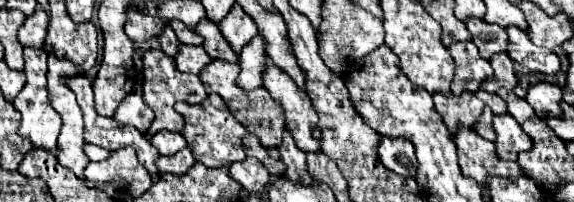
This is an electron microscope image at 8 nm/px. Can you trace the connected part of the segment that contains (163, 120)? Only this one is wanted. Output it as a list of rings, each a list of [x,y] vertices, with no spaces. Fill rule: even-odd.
[[[147,50],[143,54],[143,98],[155,112],[155,120],[151,124],[151,132],[155,134],[157,130],[171,130],[171,132],[181,132],[185,126],[185,118],[175,110],[175,102],[183,100],[189,104],[197,104],[203,98],[207,98],[205,86],[199,78],[191,74],[183,74],[177,70],[175,60],[161,56],[161,50]]]

